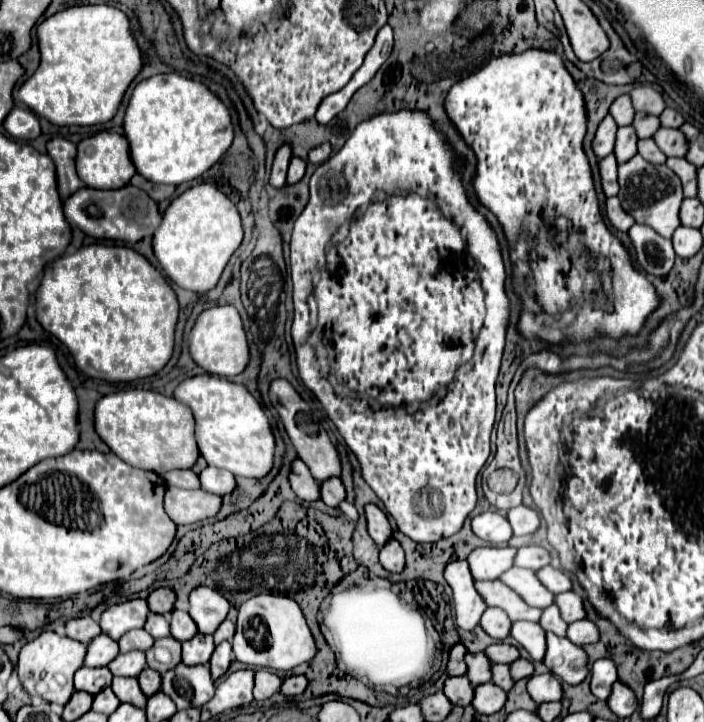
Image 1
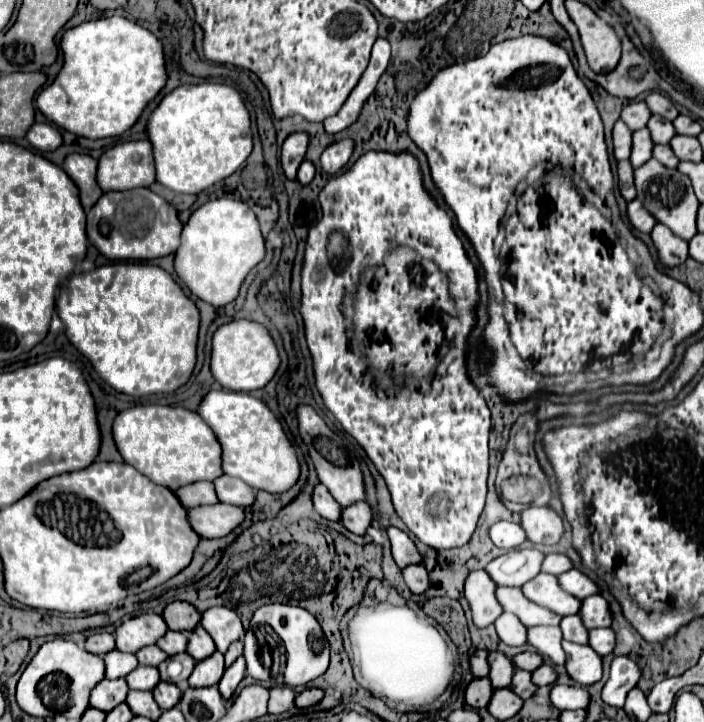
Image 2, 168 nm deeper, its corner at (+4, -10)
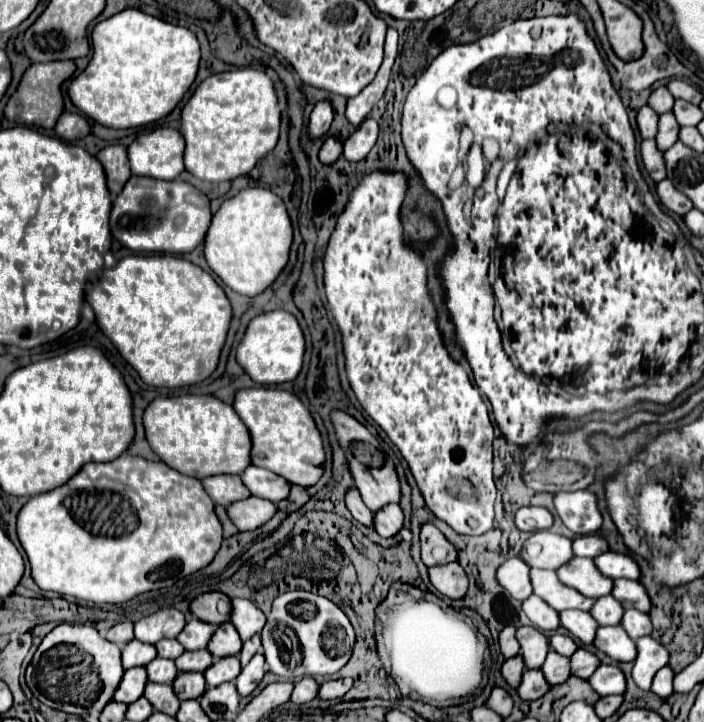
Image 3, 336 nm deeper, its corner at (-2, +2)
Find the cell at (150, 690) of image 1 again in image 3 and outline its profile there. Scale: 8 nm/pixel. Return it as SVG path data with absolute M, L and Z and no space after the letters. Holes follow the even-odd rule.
M199 672L179 674L173 682L173 690L181 702L183 700L197 700L205 692L205 678Z

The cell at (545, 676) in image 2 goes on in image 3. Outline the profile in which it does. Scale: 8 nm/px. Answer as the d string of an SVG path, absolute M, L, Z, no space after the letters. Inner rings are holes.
M577 650L571 656L571 672L583 680L587 680L601 666L601 658L587 650Z

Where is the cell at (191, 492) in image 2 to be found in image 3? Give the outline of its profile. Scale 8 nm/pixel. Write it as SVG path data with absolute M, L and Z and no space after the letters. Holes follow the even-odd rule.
M209 476L203 480L203 486L213 498L213 502L223 504L223 506L229 506L237 500L251 496L249 488L245 488L239 476Z

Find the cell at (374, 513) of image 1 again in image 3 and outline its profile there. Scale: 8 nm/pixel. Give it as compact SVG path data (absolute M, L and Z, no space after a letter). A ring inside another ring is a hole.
M425 524L421 528L421 556L427 566L457 562L457 550L433 524Z

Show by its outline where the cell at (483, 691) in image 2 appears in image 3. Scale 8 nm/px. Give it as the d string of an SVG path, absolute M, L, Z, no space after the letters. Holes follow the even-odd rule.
M521 656L509 658L509 660L503 664L501 672L503 672L503 678L507 680L507 684L509 684L511 688L517 688L517 686L521 684L521 676L523 676L523 672L525 672L525 664L523 664Z

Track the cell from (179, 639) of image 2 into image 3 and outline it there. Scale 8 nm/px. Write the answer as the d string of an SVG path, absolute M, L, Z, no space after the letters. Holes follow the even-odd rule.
M191 620L177 636L177 640L183 644L185 650L205 650L213 632L215 632L215 626L201 620Z

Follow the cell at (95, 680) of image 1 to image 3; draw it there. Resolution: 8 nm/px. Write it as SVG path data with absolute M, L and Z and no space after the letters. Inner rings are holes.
M129 668L129 670L125 670L125 676L123 676L113 700L131 704L143 696L145 684L147 684L145 668Z

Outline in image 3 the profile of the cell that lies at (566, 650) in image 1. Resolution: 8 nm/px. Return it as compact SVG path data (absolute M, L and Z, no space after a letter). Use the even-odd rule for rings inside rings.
M621 624L601 626L597 630L595 646L597 650L605 652L617 662L633 662L637 658L637 644L633 638L629 638L629 634L625 632L625 628L621 628Z

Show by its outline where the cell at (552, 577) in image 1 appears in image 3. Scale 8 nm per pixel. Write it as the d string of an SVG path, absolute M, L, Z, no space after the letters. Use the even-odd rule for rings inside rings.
M605 552L595 558L597 568L609 578L629 578L637 580L641 576L639 562L631 554L623 552Z

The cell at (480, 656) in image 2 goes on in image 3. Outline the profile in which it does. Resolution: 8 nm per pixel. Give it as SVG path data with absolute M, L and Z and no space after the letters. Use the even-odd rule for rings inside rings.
M507 626L503 628L503 632L499 634L499 644L501 644L501 652L505 658L511 658L511 656L517 656L521 646L517 644L517 638L515 638L515 630L513 626Z

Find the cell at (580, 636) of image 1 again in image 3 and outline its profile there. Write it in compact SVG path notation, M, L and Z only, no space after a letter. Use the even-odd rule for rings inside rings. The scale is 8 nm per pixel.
M629 608L621 620L623 628L627 630L627 634L637 640L641 636L647 636L653 632L653 624L649 620L649 614L647 612L641 612L641 610L635 610L635 608Z

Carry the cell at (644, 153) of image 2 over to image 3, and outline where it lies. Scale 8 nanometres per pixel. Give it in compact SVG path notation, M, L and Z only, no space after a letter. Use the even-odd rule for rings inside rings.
M669 112L669 116L659 116L659 134L655 138L659 148L661 150L671 148L677 142L677 136L679 136L679 124L673 112Z

